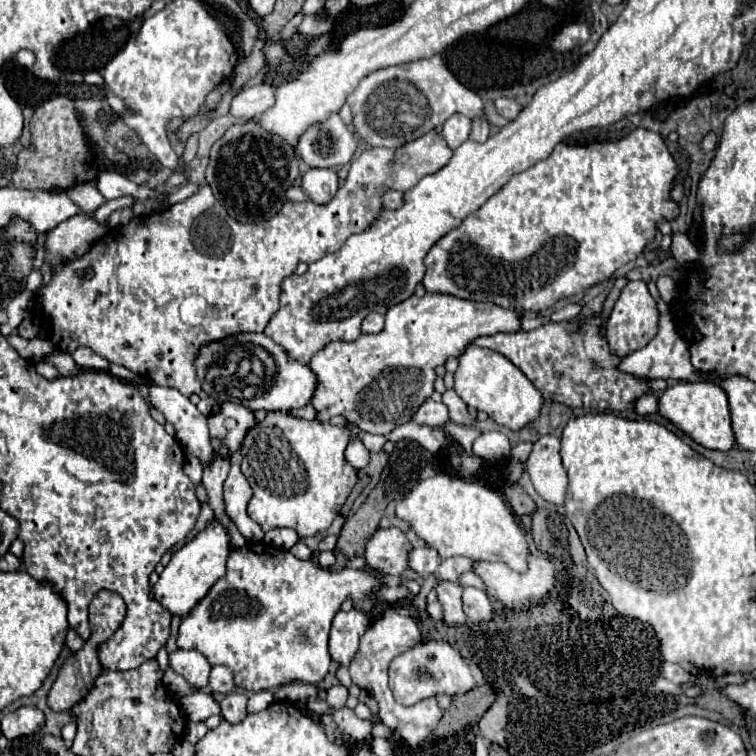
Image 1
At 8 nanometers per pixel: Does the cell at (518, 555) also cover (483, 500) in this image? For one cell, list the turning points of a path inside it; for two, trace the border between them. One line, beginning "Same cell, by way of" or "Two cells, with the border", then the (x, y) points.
Same cell, by way of (514, 540)

